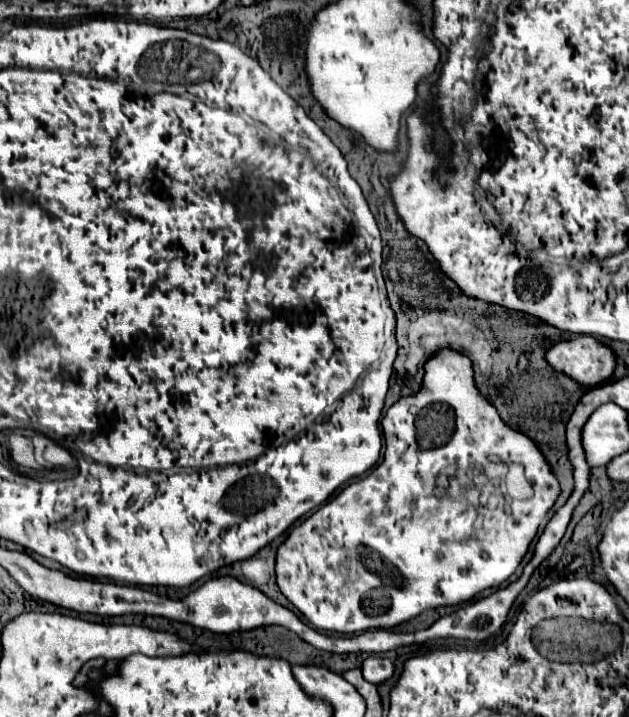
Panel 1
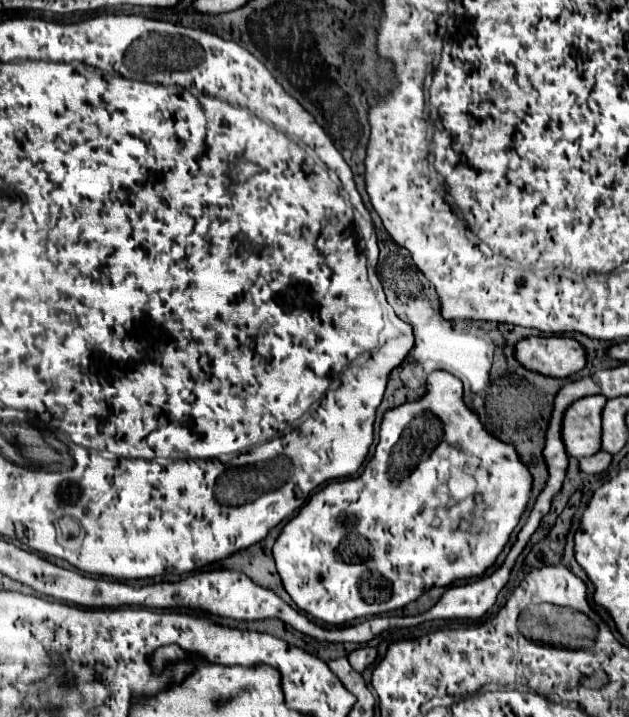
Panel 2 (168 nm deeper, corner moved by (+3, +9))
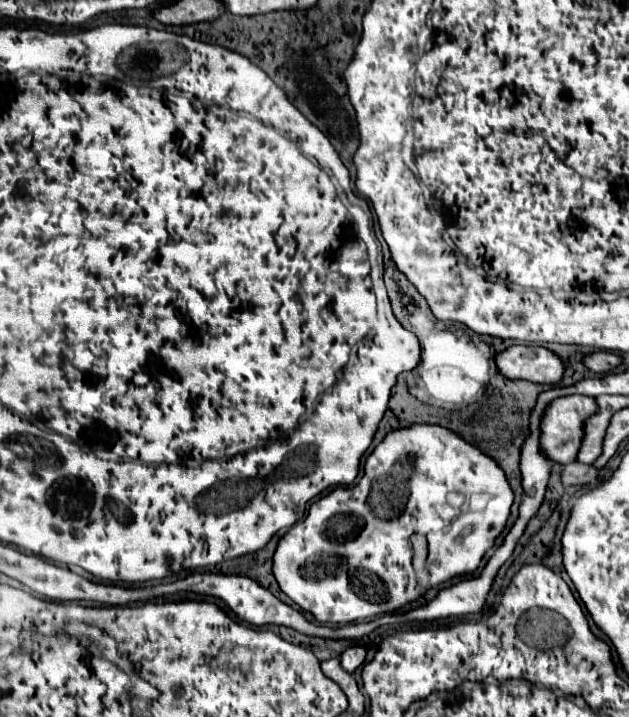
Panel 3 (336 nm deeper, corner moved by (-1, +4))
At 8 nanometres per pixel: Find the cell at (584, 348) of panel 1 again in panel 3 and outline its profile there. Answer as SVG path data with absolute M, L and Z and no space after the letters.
M512 345L496 355L498 371L512 381L530 381L554 385L562 379L564 365L560 357L544 347Z

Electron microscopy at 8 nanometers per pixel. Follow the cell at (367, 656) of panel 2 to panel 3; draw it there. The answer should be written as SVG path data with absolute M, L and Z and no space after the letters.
M354 645L354 647L348 647L342 655L340 655L340 665L352 673L356 667L360 667L364 663L364 657L366 657L366 647L362 645Z

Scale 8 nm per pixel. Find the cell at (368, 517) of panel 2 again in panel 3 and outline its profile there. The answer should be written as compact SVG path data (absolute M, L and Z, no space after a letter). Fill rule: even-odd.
M440 425L396 429L366 457L364 475L358 485L338 487L316 501L310 507L308 517L278 541L274 553L274 577L280 589L320 623L344 625L356 619L390 613L418 597L418 583L412 571L412 533L422 533L428 539L426 569L430 585L434 587L478 569L480 559L504 529L512 501L514 495L502 469L498 469L498 465L494 465L482 451L460 441L456 433L450 433ZM392 481L396 481L396 485ZM370 485L372 489L378 487L380 507L368 507L366 503ZM400 487L406 487L408 495L400 495Z

